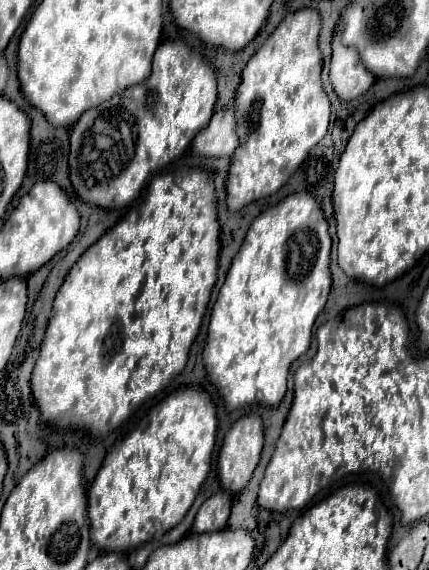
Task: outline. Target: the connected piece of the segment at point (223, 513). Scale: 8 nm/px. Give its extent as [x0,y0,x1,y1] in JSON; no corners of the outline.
[191,491,233,535]

